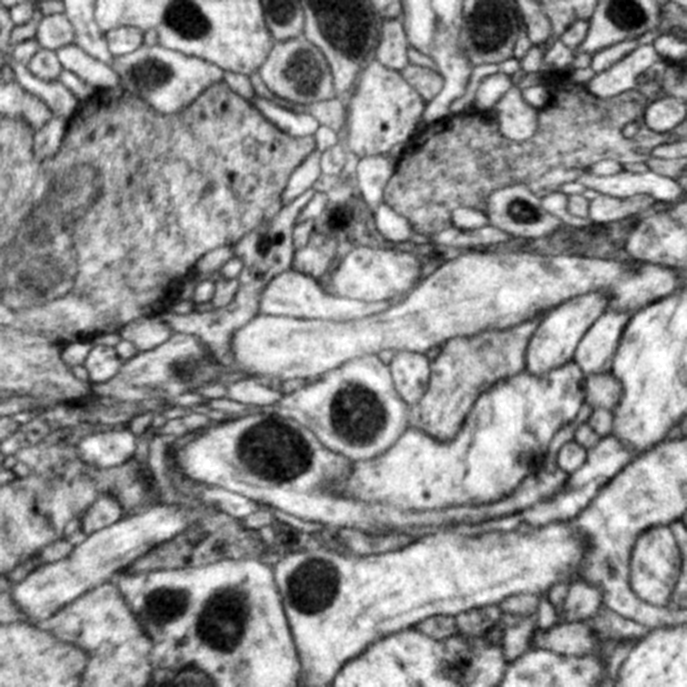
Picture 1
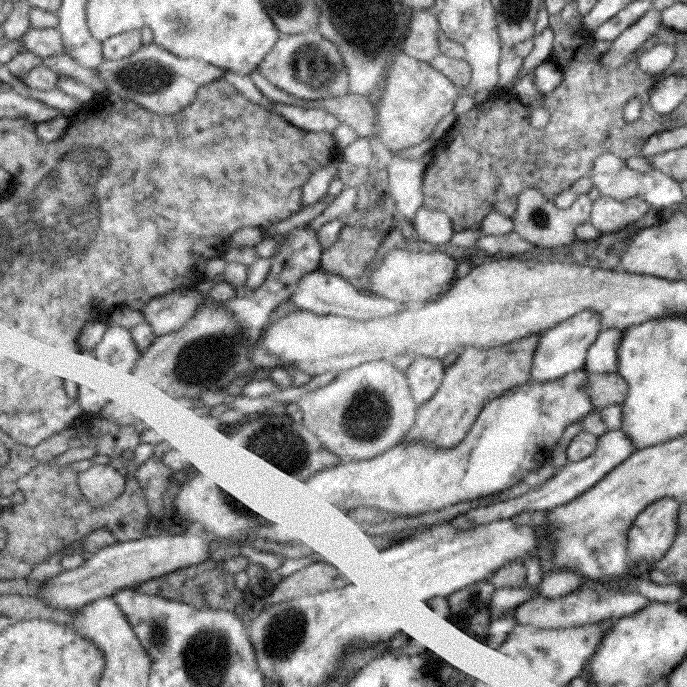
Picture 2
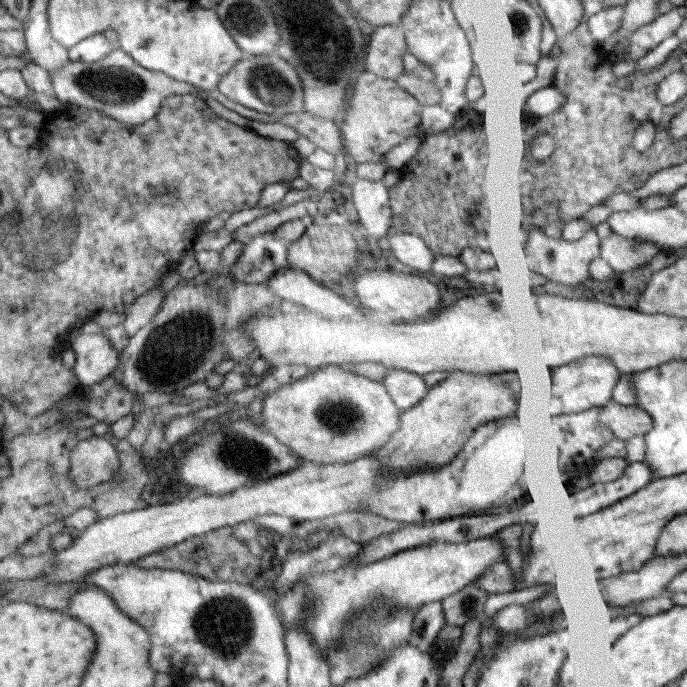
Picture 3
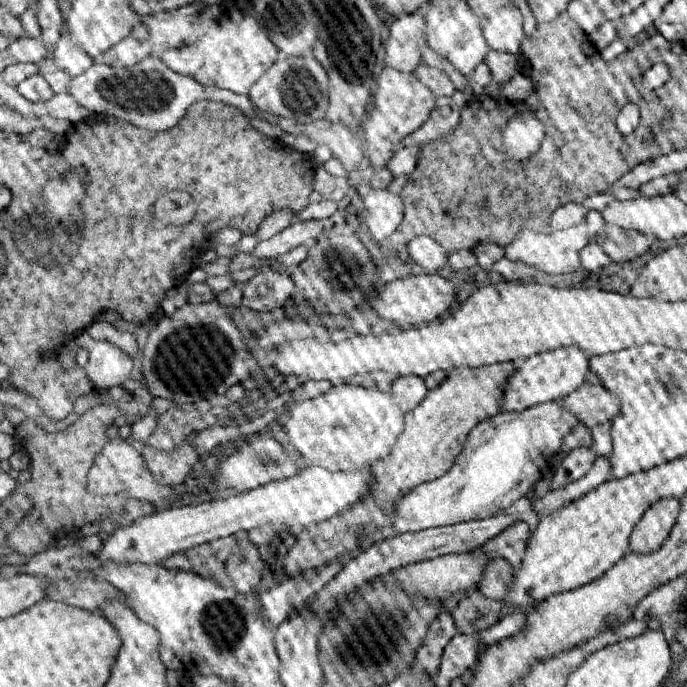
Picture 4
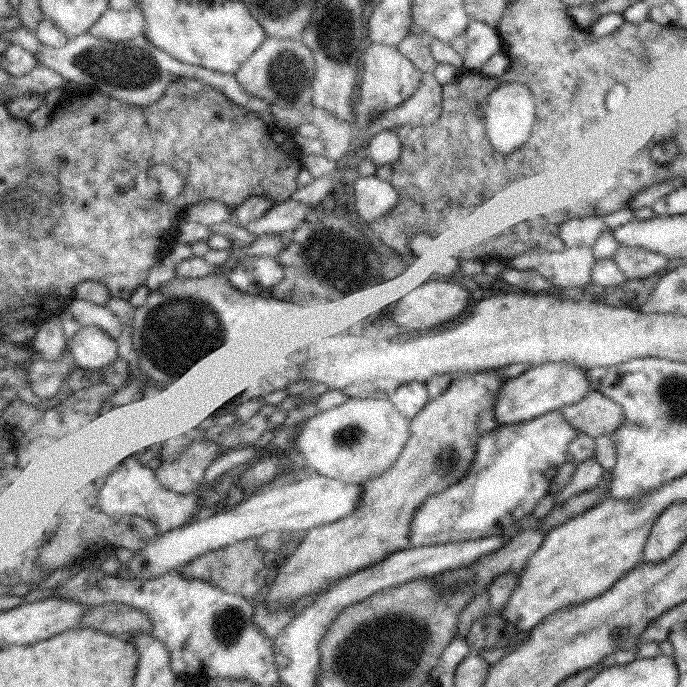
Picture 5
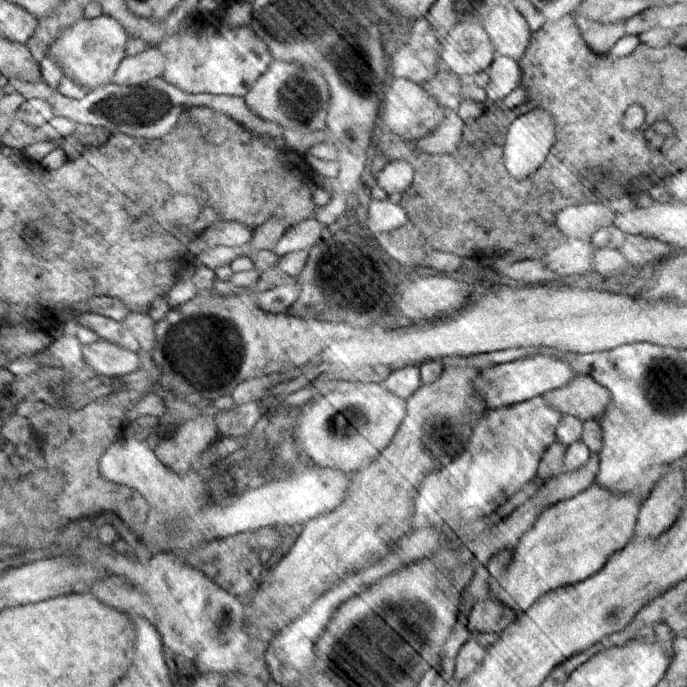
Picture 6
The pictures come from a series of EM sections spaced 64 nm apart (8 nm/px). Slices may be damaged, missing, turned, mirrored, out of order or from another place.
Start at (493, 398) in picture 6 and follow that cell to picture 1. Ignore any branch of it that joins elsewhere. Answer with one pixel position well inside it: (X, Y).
(559, 335)

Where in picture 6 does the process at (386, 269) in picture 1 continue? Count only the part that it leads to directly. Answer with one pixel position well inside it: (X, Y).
(432, 298)

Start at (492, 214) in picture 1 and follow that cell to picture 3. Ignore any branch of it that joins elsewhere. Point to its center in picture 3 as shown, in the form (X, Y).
(561, 261)

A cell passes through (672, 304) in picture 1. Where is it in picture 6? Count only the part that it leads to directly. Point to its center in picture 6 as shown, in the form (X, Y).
(660, 397)

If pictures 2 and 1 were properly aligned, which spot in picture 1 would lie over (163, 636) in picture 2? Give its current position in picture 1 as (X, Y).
(171, 604)

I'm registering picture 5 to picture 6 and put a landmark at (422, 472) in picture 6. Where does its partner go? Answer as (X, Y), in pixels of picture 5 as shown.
(426, 495)

